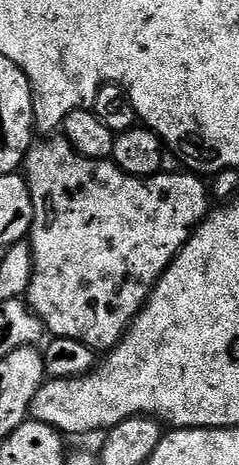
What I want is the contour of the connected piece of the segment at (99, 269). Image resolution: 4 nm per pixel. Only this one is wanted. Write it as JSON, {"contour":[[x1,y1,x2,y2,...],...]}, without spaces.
{"contour":[[53,135,42,141,42,145,34,144,29,150,23,166,33,204,33,222,27,238,33,252,33,278,27,304,54,338,78,340,91,350,108,351,132,327,163,271,209,216,209,189,192,171,132,177,112,160,92,161,79,155,64,136]]}

